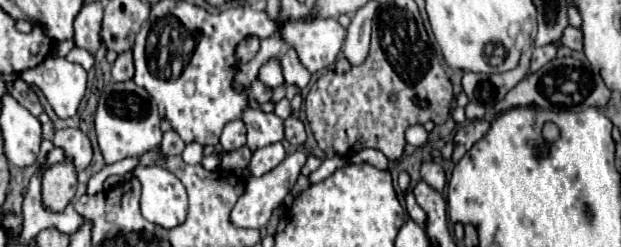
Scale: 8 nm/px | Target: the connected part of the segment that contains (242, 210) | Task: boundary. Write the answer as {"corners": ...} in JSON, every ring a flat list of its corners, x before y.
{"corners":[[294,151,292,155,286,155,286,159,276,169,272,169,270,173,266,173,262,177,248,177,244,193,242,193,242,197,238,199,238,203,234,205,234,209,230,213,232,223,236,227,242,227,242,229,262,229,262,227,266,227,272,211,284,201,284,197,294,187,304,163,306,163,306,153]]}

